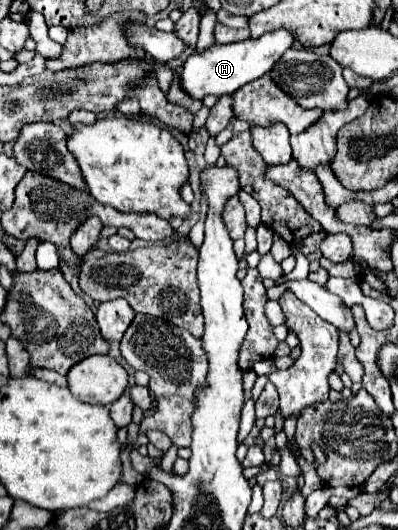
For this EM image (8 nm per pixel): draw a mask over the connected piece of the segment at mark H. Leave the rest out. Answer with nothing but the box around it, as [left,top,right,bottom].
[179,28,295,100]

